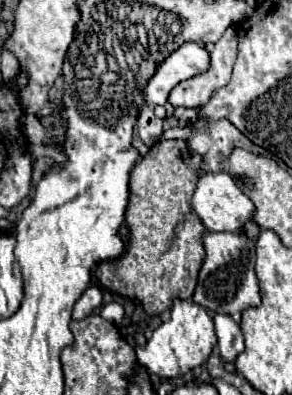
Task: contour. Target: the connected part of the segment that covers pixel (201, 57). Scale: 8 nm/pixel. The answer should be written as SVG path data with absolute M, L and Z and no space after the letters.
M183 43L179 49L175 49L167 59L163 59L157 65L153 77L147 81L143 89L145 103L151 107L165 105L167 95L177 83L205 71L207 67L209 53L205 51L205 47L197 43Z

